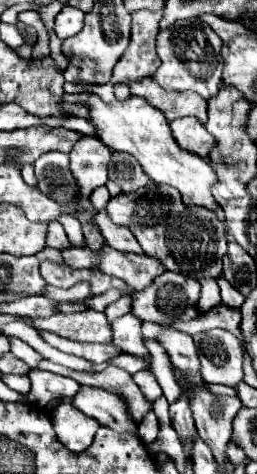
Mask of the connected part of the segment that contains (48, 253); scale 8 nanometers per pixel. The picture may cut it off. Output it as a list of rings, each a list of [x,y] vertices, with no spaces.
[[[45,247],[42,251],[36,254],[36,257],[38,258],[40,263],[42,263],[45,260],[51,260],[55,263],[64,262],[61,252],[49,247]]]

